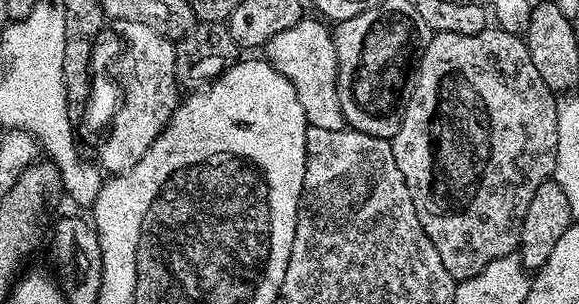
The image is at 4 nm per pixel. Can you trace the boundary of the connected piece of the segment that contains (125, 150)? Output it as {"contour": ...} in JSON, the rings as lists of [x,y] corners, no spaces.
{"contour":[[[124,22],[121,29],[123,42],[127,45],[119,58],[119,86],[123,89],[123,103],[115,119],[112,122],[110,119],[107,139],[97,157],[98,165],[111,176],[132,170],[142,160],[153,140],[157,140],[169,124],[175,107],[181,101],[181,86],[175,78],[176,43],[143,22]]]}

